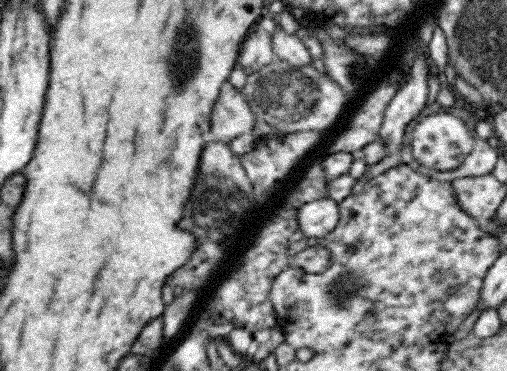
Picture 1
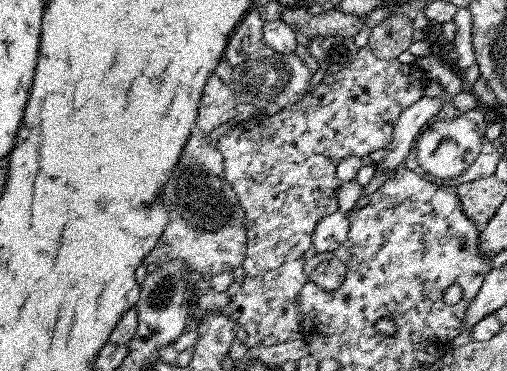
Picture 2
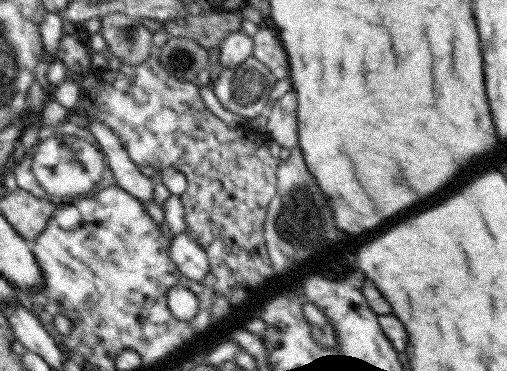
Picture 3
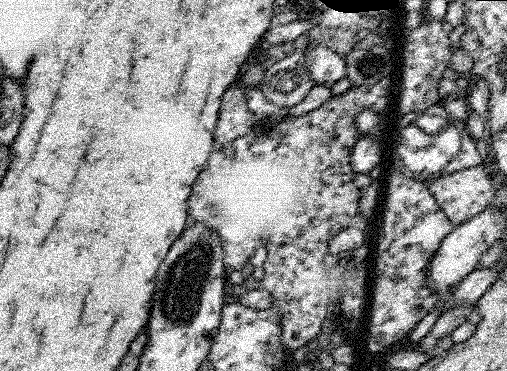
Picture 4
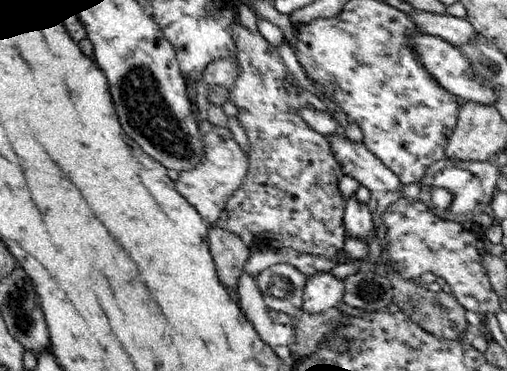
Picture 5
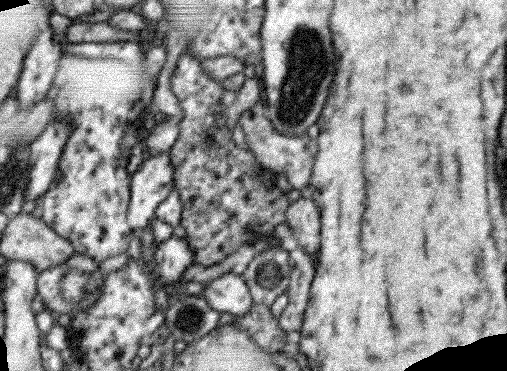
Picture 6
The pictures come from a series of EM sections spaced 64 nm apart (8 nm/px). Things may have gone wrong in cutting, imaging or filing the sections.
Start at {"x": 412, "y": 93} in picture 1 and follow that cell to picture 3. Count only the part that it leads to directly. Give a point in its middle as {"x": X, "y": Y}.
{"x": 126, "y": 175}

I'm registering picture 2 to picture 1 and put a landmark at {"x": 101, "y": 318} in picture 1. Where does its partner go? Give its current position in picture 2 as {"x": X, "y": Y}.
{"x": 80, "y": 304}

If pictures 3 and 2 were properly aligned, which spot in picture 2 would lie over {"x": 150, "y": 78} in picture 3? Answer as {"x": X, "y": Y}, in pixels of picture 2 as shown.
{"x": 370, "y": 71}

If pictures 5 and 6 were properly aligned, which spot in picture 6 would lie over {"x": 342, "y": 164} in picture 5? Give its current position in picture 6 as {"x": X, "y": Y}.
{"x": 164, "y": 188}

